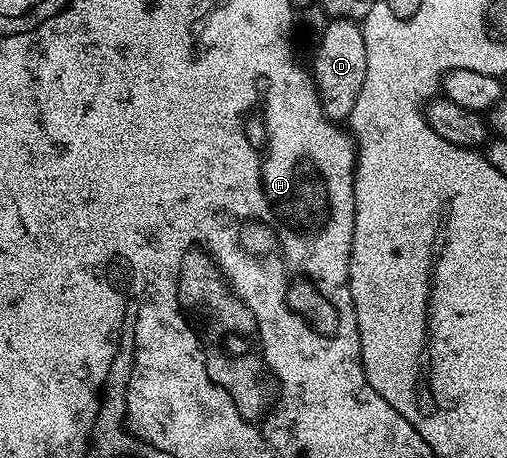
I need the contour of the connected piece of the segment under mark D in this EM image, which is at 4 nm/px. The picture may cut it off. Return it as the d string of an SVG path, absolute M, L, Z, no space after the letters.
M331 19L317 41L319 48L315 51L315 60L309 63L309 70L314 78L323 111L332 121L350 120L353 101L357 101L357 93L361 93L367 68L363 28L354 19Z

